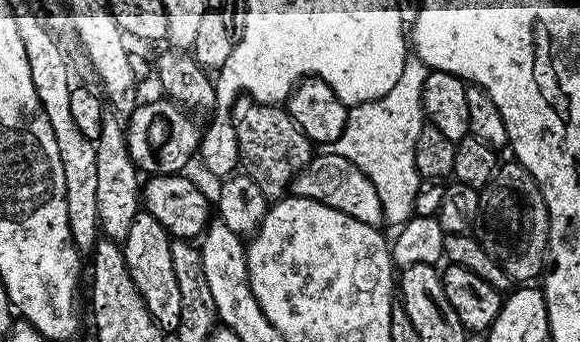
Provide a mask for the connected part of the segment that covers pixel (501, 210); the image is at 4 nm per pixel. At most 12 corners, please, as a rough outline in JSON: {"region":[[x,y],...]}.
{"region":[[519,161],[497,164],[476,242],[513,282],[545,272],[548,208]]}

